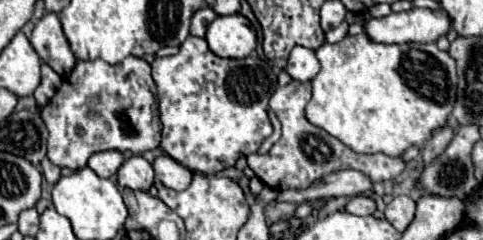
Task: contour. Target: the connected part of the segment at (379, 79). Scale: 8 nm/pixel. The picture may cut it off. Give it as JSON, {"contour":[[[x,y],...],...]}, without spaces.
{"contour":[[[365,32],[347,36],[337,44],[325,44],[317,50],[321,62],[319,74],[313,82],[313,98],[305,108],[305,116],[311,124],[323,128],[347,148],[359,154],[387,154],[399,156],[409,146],[423,146],[431,134],[443,128],[453,112],[457,98],[457,68],[449,52],[437,48],[437,44],[381,44],[373,42]]]}

